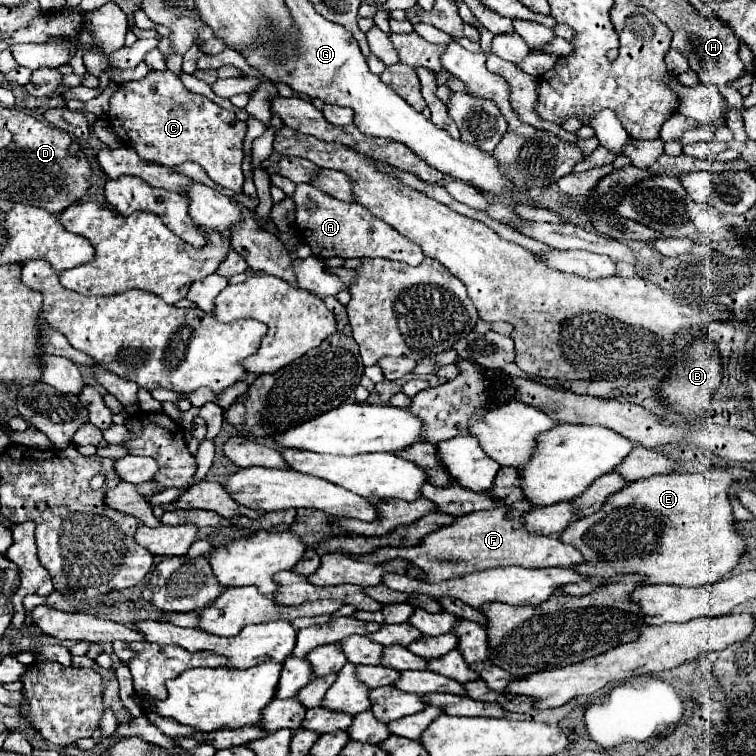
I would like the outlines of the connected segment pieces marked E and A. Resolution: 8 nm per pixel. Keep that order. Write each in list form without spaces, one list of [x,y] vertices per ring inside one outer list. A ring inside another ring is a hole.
[[[716,468],[702,474],[658,474],[646,480],[630,482],[622,490],[614,492],[612,496],[608,496],[606,504],[598,512],[574,520],[574,524],[566,526],[566,530],[560,534],[560,540],[564,544],[570,544],[582,552],[584,562],[582,566],[576,566],[576,572],[586,576],[586,580],[580,584],[564,584],[560,592],[570,596],[582,596],[586,594],[588,586],[600,586],[606,578],[616,574],[642,574],[642,586],[704,586],[722,580],[734,570],[734,566],[746,552],[746,540],[736,532],[736,520],[728,500],[728,488],[736,478],[742,478],[740,468]]]
[[[296,184],[294,192],[296,202],[296,228],[310,230],[310,238],[304,242],[312,248],[312,254],[318,258],[386,258],[386,260],[400,260],[410,266],[420,264],[424,254],[418,244],[410,242],[398,230],[388,226],[384,220],[374,218],[364,206],[356,202],[342,202],[336,200],[312,184]]]

